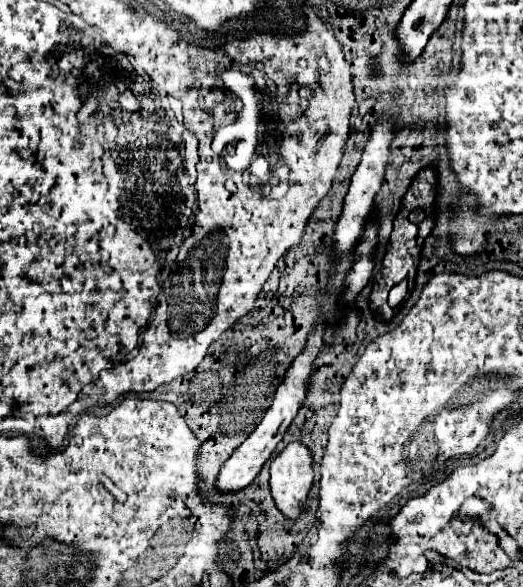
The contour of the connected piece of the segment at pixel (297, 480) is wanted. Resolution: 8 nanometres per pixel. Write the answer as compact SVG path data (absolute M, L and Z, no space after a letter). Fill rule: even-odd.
M298 441L288 443L270 463L272 499L286 519L298 519L302 513L312 479L312 453Z

